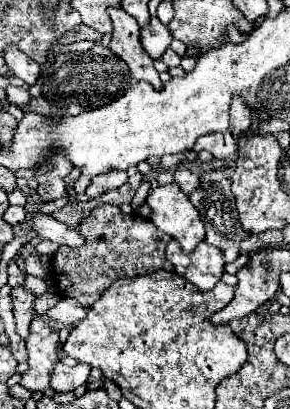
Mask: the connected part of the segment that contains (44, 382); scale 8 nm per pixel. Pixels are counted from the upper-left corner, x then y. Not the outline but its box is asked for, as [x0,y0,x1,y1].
[19,318,59,392]

